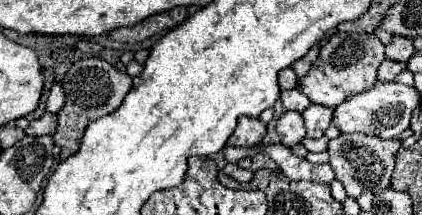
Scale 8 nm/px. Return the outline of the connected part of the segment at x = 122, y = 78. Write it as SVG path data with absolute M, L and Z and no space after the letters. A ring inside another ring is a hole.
M91 56L73 62L73 66L63 78L63 88L67 92L67 102L59 110L59 126L57 132L53 134L55 144L61 146L61 160L65 160L71 154L77 154L81 146L83 130L93 120L105 114L113 114L123 104L127 92L131 90L131 78L127 76L127 72L119 72L117 68L113 68L109 62Z

